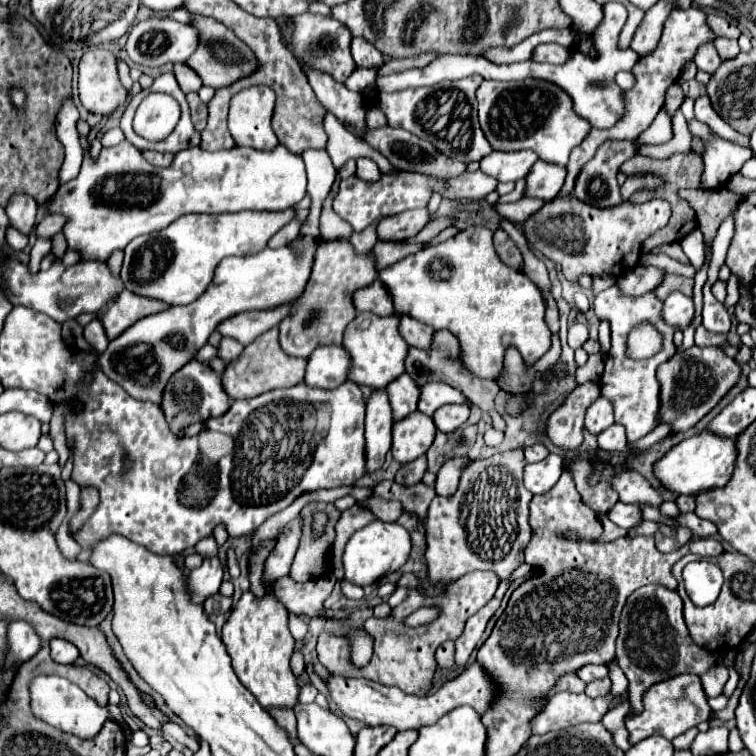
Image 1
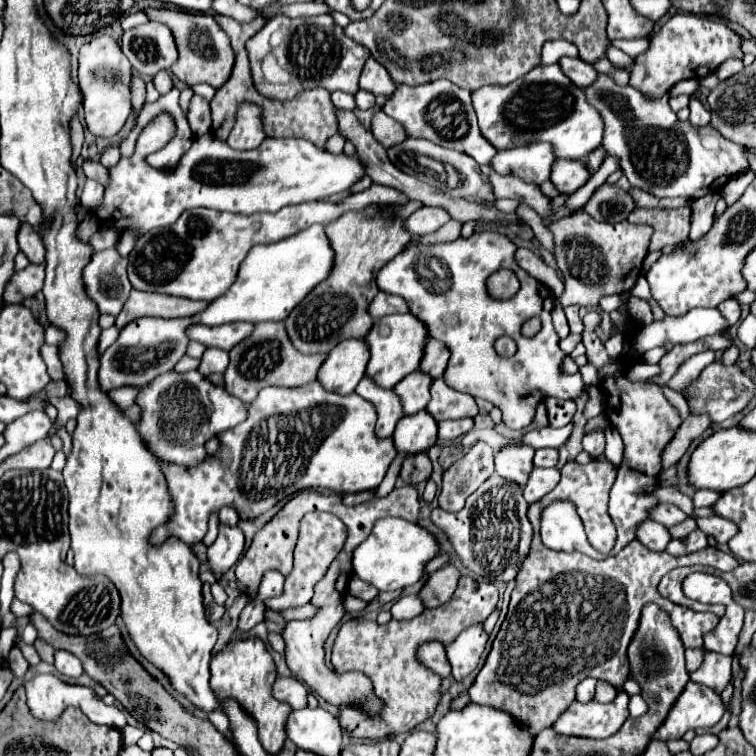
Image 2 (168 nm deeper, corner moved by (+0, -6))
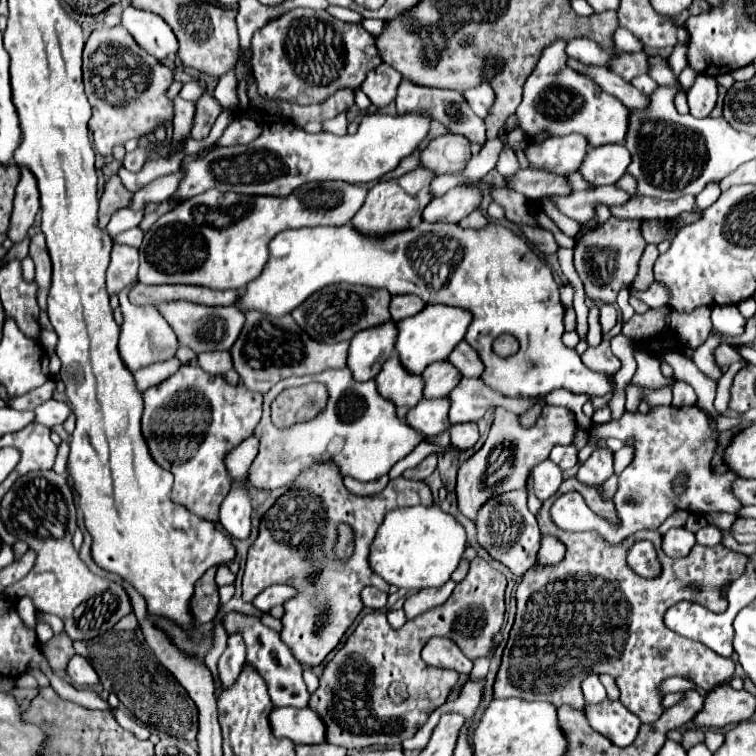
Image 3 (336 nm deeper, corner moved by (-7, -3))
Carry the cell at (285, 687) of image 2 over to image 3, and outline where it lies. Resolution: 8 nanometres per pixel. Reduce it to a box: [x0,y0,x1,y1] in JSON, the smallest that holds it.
[221,611,309,707]

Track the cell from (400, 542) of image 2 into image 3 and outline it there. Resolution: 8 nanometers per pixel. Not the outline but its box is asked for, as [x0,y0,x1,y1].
[369,505,465,591]

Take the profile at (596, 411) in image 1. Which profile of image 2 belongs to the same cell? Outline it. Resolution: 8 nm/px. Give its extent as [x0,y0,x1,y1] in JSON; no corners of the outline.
[582,428,606,456]

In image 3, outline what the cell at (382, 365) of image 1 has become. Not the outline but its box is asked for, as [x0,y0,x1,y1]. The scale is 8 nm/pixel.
[395,305,471,373]

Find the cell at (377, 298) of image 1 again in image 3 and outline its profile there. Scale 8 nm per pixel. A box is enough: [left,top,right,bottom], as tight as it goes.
[391,295,425,321]

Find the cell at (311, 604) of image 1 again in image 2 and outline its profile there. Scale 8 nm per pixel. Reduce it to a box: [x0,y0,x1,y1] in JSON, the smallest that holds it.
[266,512,346,610]

